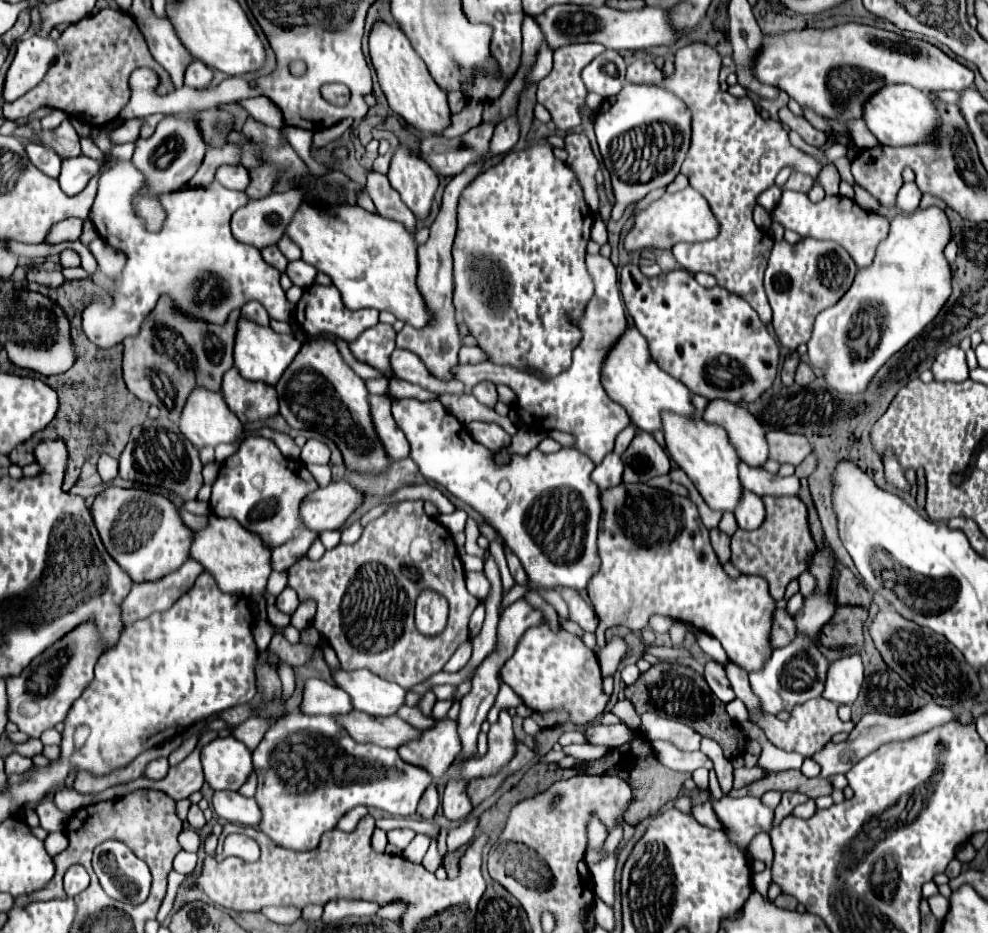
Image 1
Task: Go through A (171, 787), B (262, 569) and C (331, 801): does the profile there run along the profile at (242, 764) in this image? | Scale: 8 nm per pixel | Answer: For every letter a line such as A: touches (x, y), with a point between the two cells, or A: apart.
A: touches (200, 759)
B: apart
C: touches (252, 761)

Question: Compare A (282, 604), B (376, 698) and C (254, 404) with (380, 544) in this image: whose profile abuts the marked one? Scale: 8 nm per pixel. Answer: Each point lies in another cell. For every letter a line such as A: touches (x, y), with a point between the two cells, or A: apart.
A: touches (295, 591)
B: touches (378, 676)
C: apart

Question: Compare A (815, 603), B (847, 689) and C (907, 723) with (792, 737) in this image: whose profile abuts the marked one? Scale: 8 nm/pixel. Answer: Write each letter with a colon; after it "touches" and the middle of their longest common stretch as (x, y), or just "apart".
A: touches (757, 696)
B: touches (830, 700)
C: touches (820, 749)

